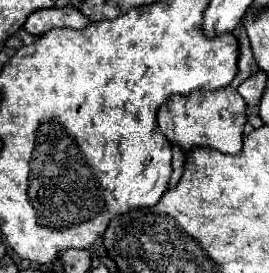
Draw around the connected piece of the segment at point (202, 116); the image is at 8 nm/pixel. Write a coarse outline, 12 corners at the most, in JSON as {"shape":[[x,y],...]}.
{"shape":[[236,88],[174,94],[162,134],[190,150],[238,154],[246,102]]}

